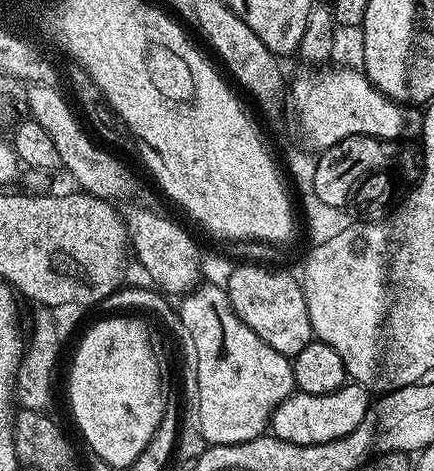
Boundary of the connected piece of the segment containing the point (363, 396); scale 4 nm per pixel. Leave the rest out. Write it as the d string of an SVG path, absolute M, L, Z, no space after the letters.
M348 381L340 389L332 393L304 393L298 391L289 395L274 411L270 419L269 430L278 438L292 445L324 445L328 441L336 441L340 437L348 437L352 429L364 421L364 413L368 413L372 402L371 392L359 383Z

